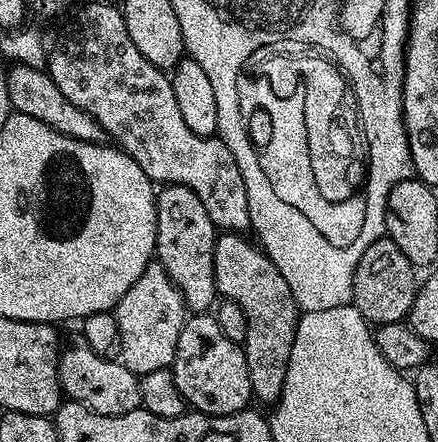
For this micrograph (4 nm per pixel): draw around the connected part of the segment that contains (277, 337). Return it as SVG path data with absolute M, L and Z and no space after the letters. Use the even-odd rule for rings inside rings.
M224 231L217 236L214 247L214 279L216 292L221 298L231 299L242 307L242 315L246 315L246 339L242 342L246 367L250 375L252 392L255 400L274 403L282 395L282 387L286 383L286 367L290 359L290 347L294 347L294 335L298 310L294 295L290 295L290 286L282 279L282 271L274 267L274 263L264 253L259 244L247 241L247 236L231 231Z

